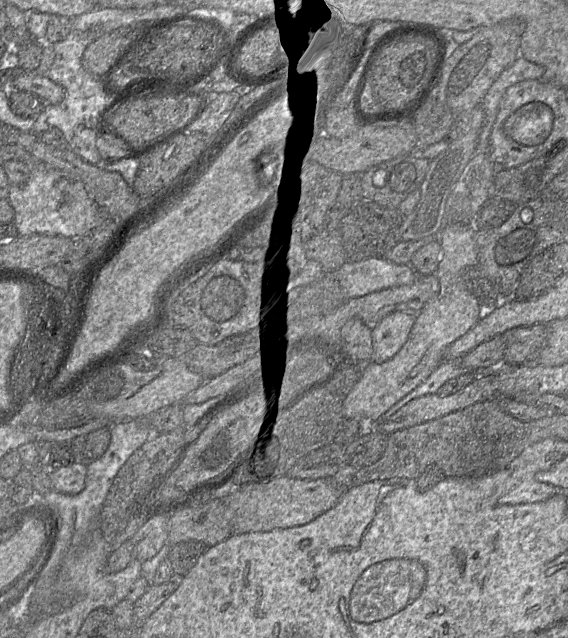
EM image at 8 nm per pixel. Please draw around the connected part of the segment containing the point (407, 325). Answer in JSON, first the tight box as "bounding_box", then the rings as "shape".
{"bounding_box":[370,311,415,363],"shape":[[[394,311],[372,327],[370,362],[383,363],[401,349],[414,324],[415,315],[404,311]]]}

